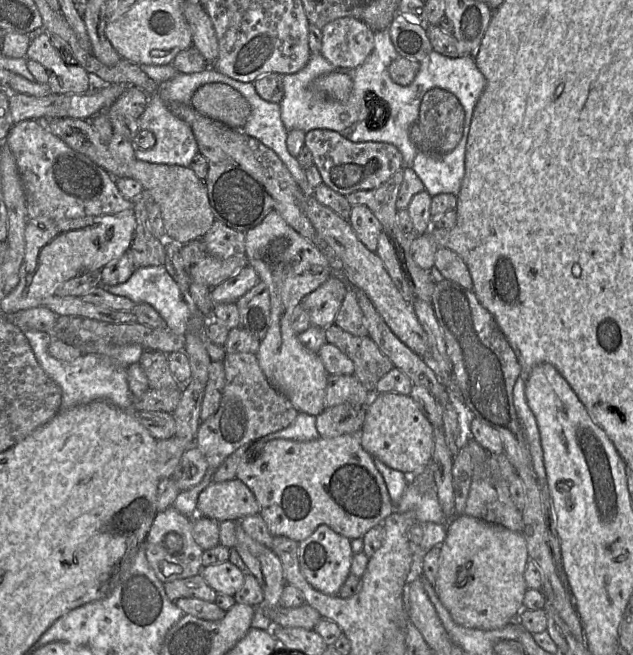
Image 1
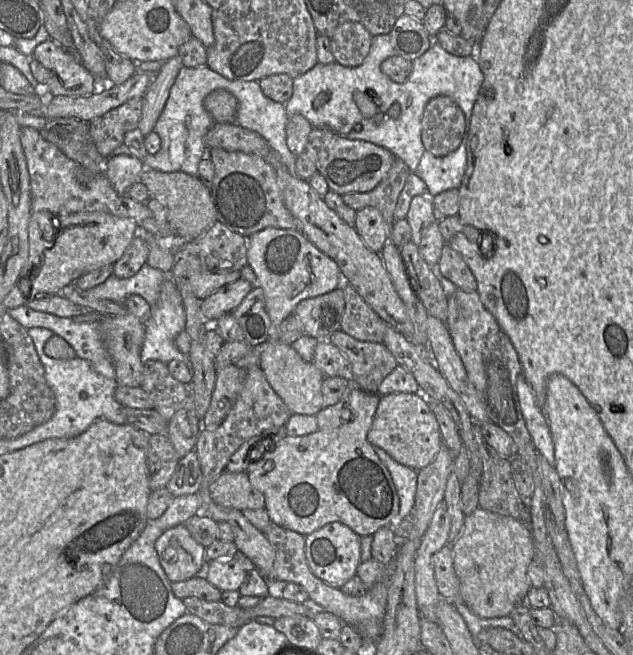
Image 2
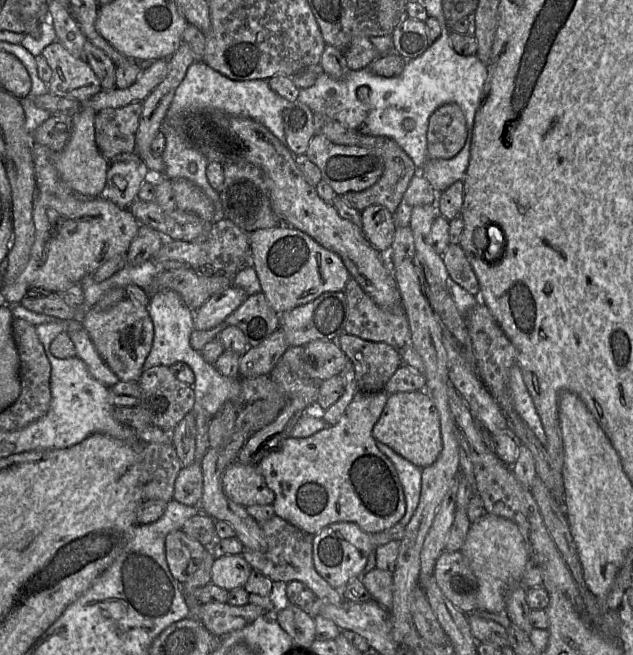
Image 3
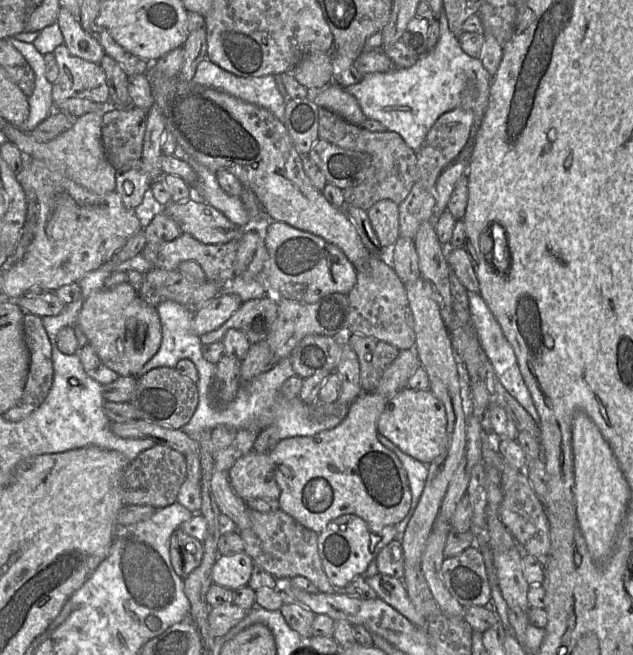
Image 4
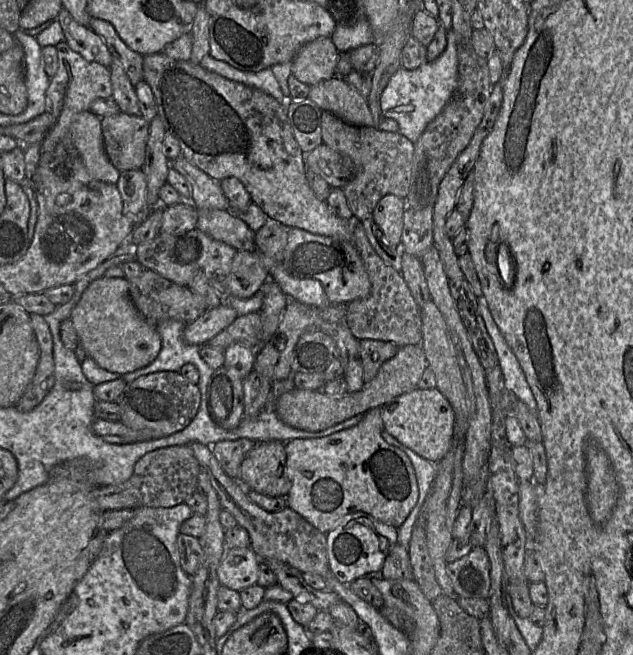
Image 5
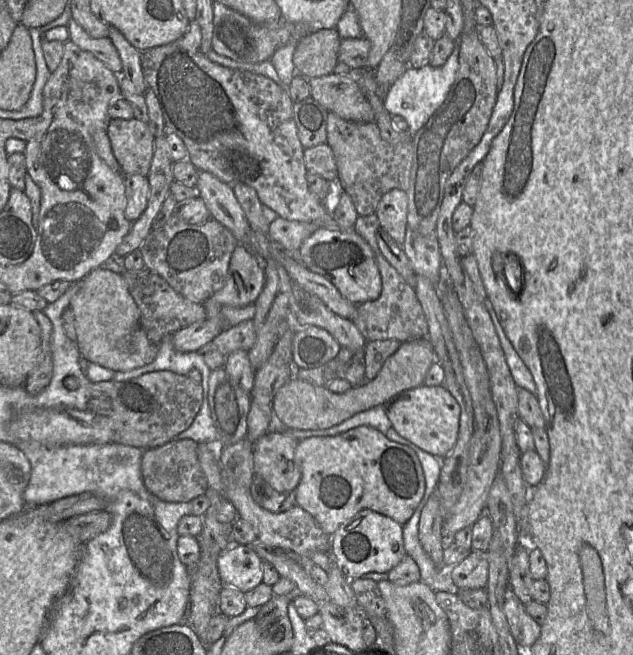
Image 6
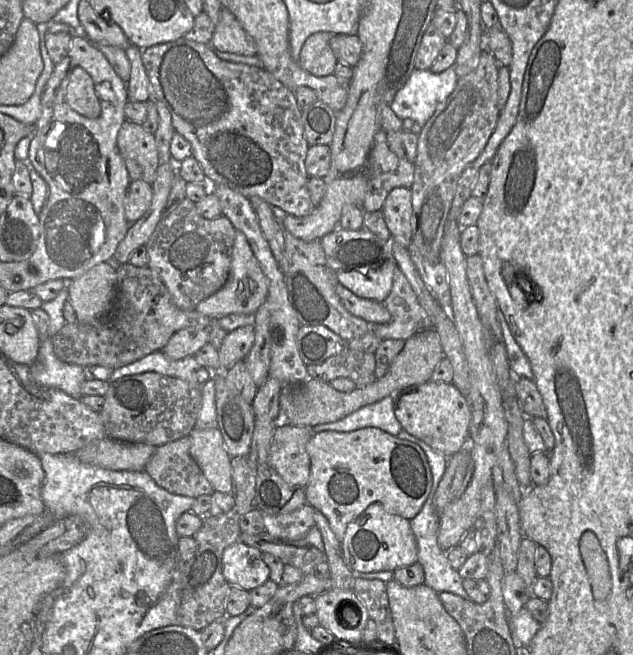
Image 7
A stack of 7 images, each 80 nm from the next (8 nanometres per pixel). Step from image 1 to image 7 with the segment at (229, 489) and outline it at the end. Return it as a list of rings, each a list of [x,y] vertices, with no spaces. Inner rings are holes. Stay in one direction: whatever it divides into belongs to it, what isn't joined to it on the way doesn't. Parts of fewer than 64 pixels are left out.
[[[285,424],[276,426],[267,464],[293,487],[305,487],[310,475],[306,445],[315,433],[312,426]]]

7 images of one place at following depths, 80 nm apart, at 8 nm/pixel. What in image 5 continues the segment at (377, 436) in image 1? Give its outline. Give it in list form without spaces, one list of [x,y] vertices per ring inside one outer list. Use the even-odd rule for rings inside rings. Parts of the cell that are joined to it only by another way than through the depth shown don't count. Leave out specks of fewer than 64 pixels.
[[[435,387],[415,388],[401,394],[382,408],[384,430],[421,457],[438,462],[454,444],[456,416],[447,398]]]

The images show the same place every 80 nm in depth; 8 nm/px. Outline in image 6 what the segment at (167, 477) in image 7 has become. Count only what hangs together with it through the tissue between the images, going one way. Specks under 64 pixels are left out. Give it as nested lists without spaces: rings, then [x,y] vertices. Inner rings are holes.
[[[192,439],[171,440],[162,446],[144,449],[141,474],[147,490],[166,502],[190,502],[204,495],[209,487],[197,453],[198,443]]]

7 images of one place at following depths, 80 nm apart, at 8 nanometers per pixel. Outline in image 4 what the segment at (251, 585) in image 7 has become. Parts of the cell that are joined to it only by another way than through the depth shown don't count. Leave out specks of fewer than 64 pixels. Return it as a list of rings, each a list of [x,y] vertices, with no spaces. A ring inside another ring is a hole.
[[[244,551],[219,555],[212,568],[213,583],[237,590],[248,585],[255,564]]]

